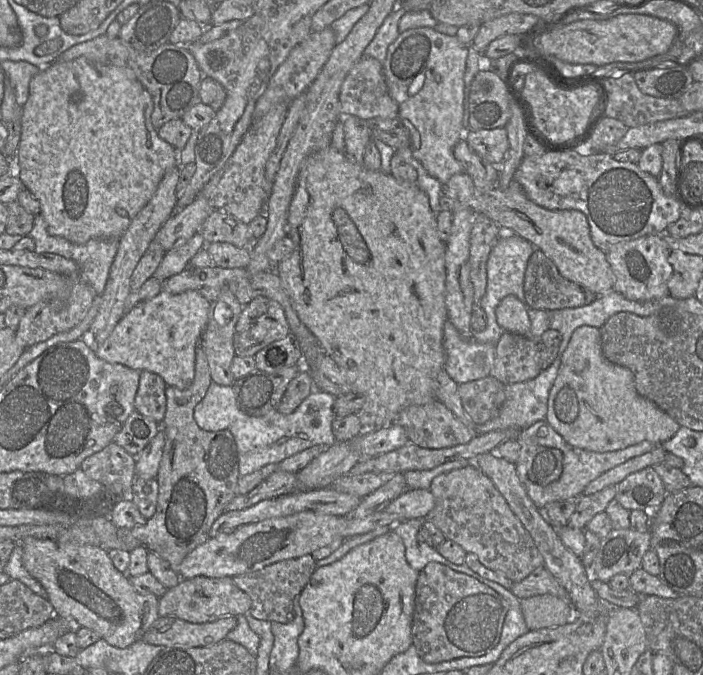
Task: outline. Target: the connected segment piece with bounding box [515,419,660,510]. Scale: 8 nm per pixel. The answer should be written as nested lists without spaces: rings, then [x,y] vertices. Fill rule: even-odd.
[[[540,420],[518,433],[519,458],[515,463],[519,479],[535,505],[543,510],[554,501],[578,499],[586,486],[605,472],[654,450],[660,444],[648,441],[611,452],[594,452],[569,444],[546,421]]]

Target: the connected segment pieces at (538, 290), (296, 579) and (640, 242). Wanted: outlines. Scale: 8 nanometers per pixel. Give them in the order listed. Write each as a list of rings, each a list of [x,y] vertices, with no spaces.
[[[540,250],[530,256],[524,276],[526,305],[537,310],[559,310],[592,303],[596,293],[564,278]]]
[[[311,554],[298,558],[282,560],[260,570],[232,577],[234,583],[251,599],[249,613],[259,620],[290,623],[295,612],[294,598],[301,593],[316,569],[316,561]]]
[[[647,235],[611,246],[605,253],[614,273],[613,289],[629,300],[640,302],[670,295],[668,282],[673,274],[673,267],[669,263],[670,251],[663,235]]]

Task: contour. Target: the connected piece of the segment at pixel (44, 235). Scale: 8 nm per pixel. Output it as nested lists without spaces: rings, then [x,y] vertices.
[[[41,214],[34,216],[33,228],[28,235],[34,240],[35,252],[54,253],[66,259],[73,260],[80,268],[80,278],[87,282],[97,295],[103,293],[111,265],[118,250],[120,238],[93,238],[84,244],[75,244],[63,237],[50,235],[47,230],[46,221]]]

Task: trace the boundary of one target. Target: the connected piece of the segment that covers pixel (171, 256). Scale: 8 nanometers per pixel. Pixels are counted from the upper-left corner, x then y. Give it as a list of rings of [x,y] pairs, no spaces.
[[[195,233],[185,244],[165,253],[153,276],[159,281],[166,281],[179,274],[189,265],[192,257],[206,247],[205,240],[200,233]]]

